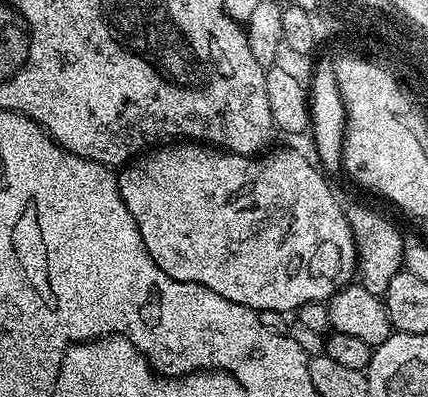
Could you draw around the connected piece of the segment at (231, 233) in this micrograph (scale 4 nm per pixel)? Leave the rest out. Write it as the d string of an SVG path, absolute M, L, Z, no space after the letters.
M177 140L172 144L161 144L148 152L132 159L128 164L120 167L117 174L119 192L123 196L123 204L127 204L127 212L135 220L139 228L139 236L143 236L143 244L167 272L175 280L184 282L198 282L211 292L219 292L219 296L227 296L235 304L243 304L258 312L265 310L289 310L296 312L303 304L314 300L328 300L343 286L348 286L354 281L357 268L357 249L355 240L351 236L351 228L347 224L345 206L337 203L333 190L329 187L330 179L312 161L308 162L297 150L277 150L274 154L262 153L260 156L247 154L230 154L220 148L214 148L208 144L198 144L193 140Z

